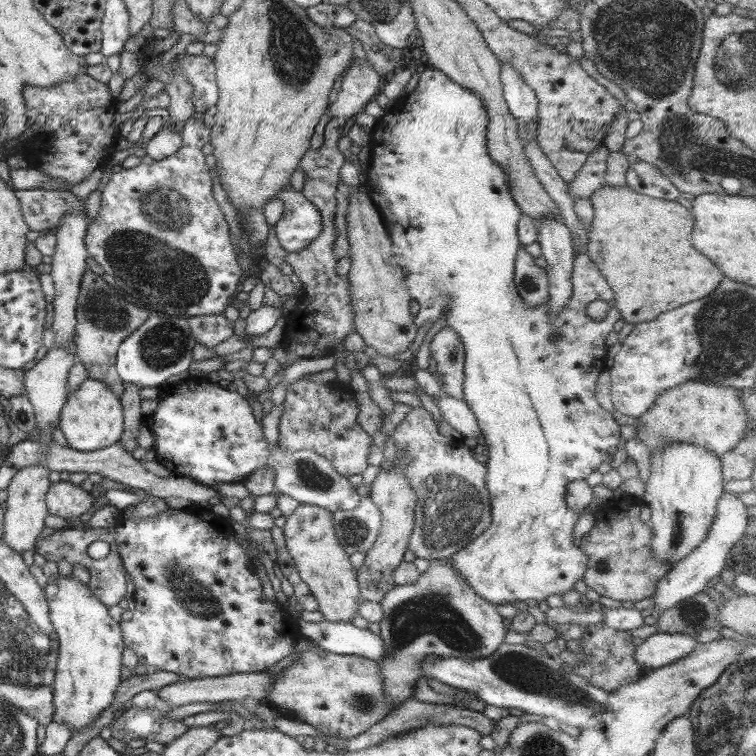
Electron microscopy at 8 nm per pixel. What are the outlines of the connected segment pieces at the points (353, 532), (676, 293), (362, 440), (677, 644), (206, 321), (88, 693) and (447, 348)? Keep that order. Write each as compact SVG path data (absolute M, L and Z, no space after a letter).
M370 494L361 498L360 505L352 511L338 511L333 514L338 545L350 556L356 552L369 552L381 530L382 516L379 509L371 502Z
M604 186L589 196L594 209L594 218L590 224L588 246L586 253L602 272L602 277L614 290L615 307L620 311L621 318L626 323L638 324L654 320L655 316L678 308L682 304L700 300L708 296L724 278L718 268L706 260L700 252L692 248L692 226L694 216L680 203L670 200L660 200L638 194L628 186Z
M304 376L304 379L288 385L283 405L279 425L280 450L314 450L330 460L336 472L346 479L355 474L362 475L369 468L368 454L372 438L356 422L360 405L352 388L348 392L348 389L318 383Z
M654 633L636 647L634 657L646 668L662 668L689 655L698 645L695 635Z
M212 314L186 318L196 342L204 344L209 349L228 340L234 335L234 323L223 314Z
M73 575L48 580L44 588L49 605L50 621L59 638L59 654L55 679L52 684L54 694L54 722L66 724L72 733L90 726L112 702L118 686L122 668L121 624L116 622L106 607L84 584Z
M444 327L433 337L430 349L431 360L436 362L436 374L442 376L442 394L464 399L465 348L458 333Z

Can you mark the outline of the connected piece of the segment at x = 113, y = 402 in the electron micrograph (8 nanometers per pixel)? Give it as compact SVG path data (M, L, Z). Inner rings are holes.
M86 378L78 390L68 394L68 400L59 416L59 427L68 446L77 451L90 452L116 444L124 433L124 412L118 398L104 382Z

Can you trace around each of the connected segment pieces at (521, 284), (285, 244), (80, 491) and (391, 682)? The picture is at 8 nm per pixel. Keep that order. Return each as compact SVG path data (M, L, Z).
M522 246L515 258L515 284L524 302L534 308L549 300L549 276Z
M292 186L284 188L276 197L284 201L282 218L274 225L282 248L288 252L305 249L322 233L320 210Z
M70 482L52 483L46 496L49 514L63 519L86 519L100 504L100 500L89 494L89 486L75 486Z
M448 559L430 562L429 568L414 584L395 585L393 590L384 594L379 603L384 617L379 624L386 655L378 663L390 710L413 697L416 682L422 678L420 662L426 656L435 654L478 660L498 650L507 630L497 606L487 601L474 592L458 570L448 564Z

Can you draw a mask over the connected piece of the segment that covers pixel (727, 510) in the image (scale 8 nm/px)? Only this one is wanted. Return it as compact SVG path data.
M726 492L717 503L716 519L710 526L705 542L686 558L675 563L670 572L666 573L666 576L658 581L656 593L651 596L654 604L652 609L656 608L662 612L673 608L678 602L682 602L682 600L696 596L698 593L706 590L708 582L712 578L720 576L720 572L724 570L728 558L730 558L729 551L740 540L741 536L745 534L746 526L748 526L747 507L735 494Z

